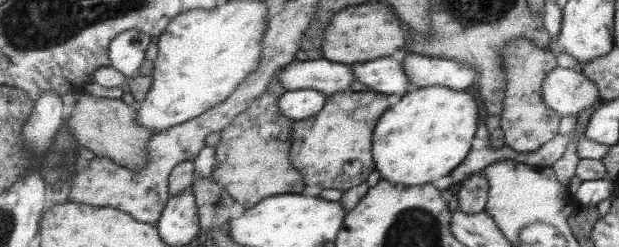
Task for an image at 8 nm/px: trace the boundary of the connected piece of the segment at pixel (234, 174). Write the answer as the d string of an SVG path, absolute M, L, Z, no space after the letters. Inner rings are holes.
M276 83L272 89L264 89L264 93L257 97L246 110L240 112L224 129L219 131L220 139L214 147L216 163L210 179L217 183L230 197L250 209L260 200L282 193L300 194L304 191L305 183L296 169L292 169L288 161L288 135L290 125L294 120L284 117L277 109L279 95L284 92L280 84ZM264 123L272 123L278 127L276 137L264 137Z

